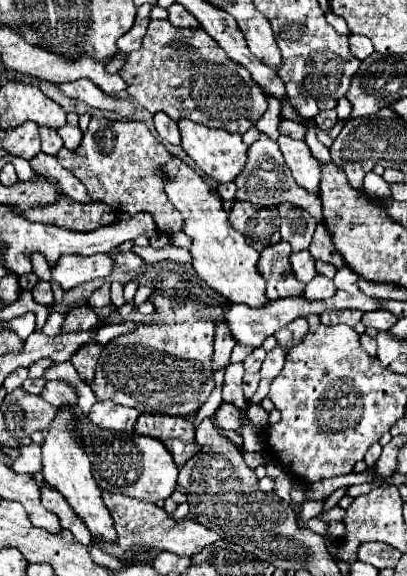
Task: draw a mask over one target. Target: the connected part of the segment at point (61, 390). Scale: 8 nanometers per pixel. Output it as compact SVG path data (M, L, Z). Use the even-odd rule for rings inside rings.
M49 380L49 382L45 382L41 398L45 402L51 402L53 406L65 406L65 404L67 406L75 406L77 404L75 390L69 384L61 382L61 380Z

